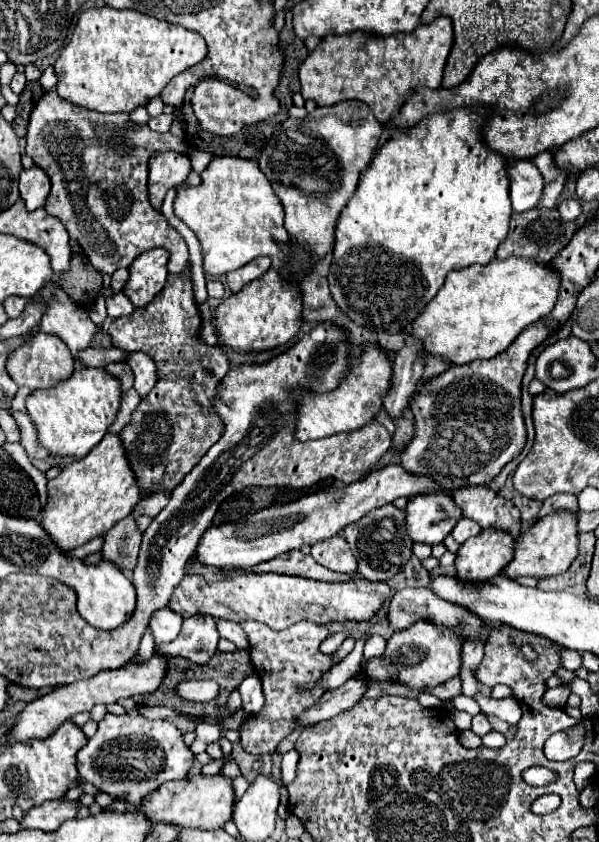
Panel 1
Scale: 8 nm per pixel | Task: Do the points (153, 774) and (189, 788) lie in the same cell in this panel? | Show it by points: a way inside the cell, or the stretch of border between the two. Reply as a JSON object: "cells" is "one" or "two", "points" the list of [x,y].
{"cells":"two","points":[[134,810],[140,806],[140,803],[143,803],[143,800],[152,791],[161,787],[162,783],[184,780],[187,777]]}

